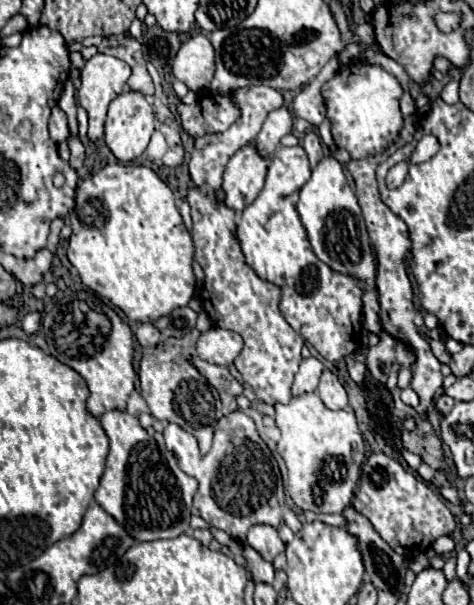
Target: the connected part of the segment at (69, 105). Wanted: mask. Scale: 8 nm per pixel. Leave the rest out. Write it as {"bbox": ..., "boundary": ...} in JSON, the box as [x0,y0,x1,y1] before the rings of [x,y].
{"bbox":[58,79,78,135],"boundary":[[[68,79],[64,83],[60,101],[58,101],[60,109],[68,115],[68,125],[70,125],[70,133],[78,135],[78,121],[76,121],[76,89],[72,85],[72,79]]]}

